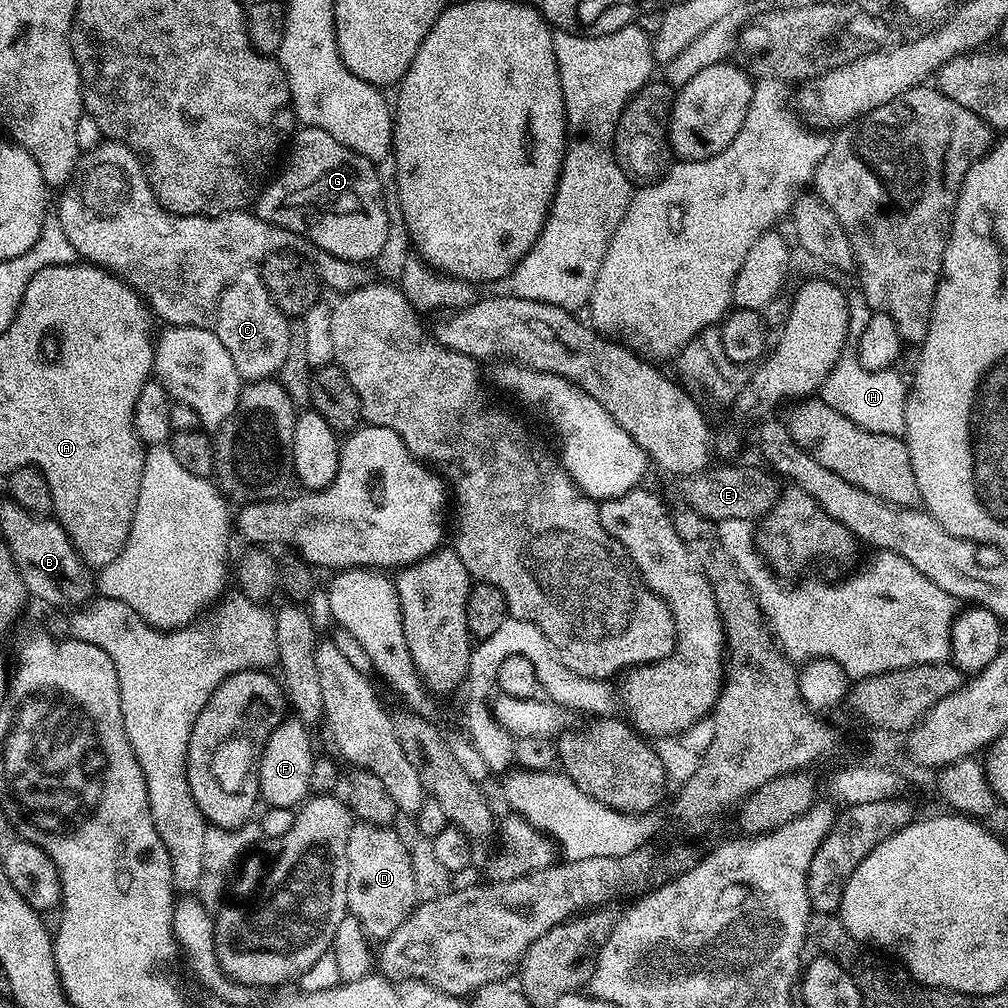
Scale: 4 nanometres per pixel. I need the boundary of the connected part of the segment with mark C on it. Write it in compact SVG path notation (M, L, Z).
M245 266L224 288L216 307L214 331L226 346L241 381L255 382L275 377L281 371L289 350L289 317L270 298L260 268Z

